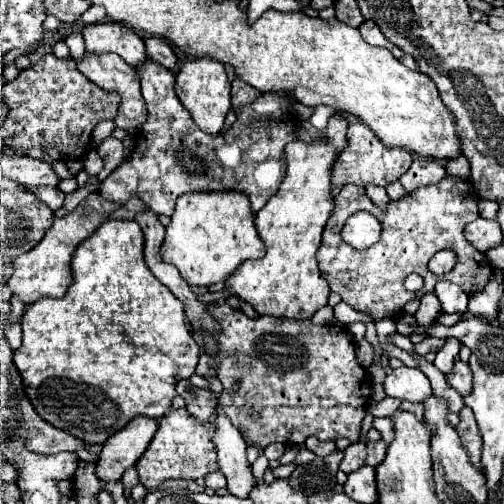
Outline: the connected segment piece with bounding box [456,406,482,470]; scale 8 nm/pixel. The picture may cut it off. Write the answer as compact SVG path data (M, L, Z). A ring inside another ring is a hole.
M464 406L460 410L460 424L456 426L456 430L460 432L460 440L464 444L464 448L468 450L470 458L472 458L472 466L482 470L480 468L480 434L478 434L478 428L476 428L476 420L472 416L472 410L468 406Z

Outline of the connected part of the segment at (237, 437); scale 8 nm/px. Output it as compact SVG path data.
M216 406L212 424L216 428L212 442L218 452L218 470L228 480L228 492L238 498L248 498L248 492L254 488L254 476L246 462L246 442L220 406Z

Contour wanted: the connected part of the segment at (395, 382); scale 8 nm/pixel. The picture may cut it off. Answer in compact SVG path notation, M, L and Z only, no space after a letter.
M400 366L392 370L384 380L384 392L392 398L402 398L410 402L422 402L432 394L430 382L418 368Z

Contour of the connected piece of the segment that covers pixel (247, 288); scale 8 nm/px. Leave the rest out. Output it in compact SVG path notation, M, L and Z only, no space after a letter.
M320 134L312 142L298 142L298 140L290 142L284 148L284 154L286 154L286 178L282 180L280 190L264 204L264 208L260 208L256 212L256 228L258 228L260 238L266 244L266 256L260 260L246 260L228 278L228 284L236 296L240 296L248 304L252 304L254 310L262 316L268 314L268 316L278 316L278 318L306 320L306 318L312 318L316 310L326 306L328 294L330 294L328 282L322 278L322 272L318 268L316 252L322 242L322 232L324 232L326 220L332 214L334 196L330 192L330 188L332 188L330 174L332 174L332 166L340 152L324 134Z

